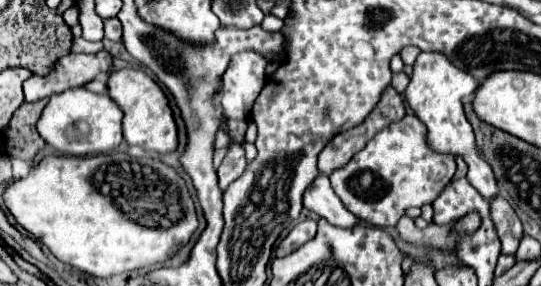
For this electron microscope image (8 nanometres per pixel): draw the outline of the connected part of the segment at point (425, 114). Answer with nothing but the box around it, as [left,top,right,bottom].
[404,51,498,201]

